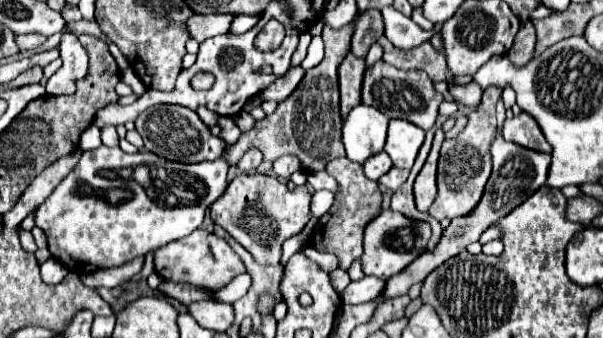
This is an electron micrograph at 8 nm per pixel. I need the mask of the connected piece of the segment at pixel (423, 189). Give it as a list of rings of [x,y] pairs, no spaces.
[[[437,130],[429,158],[427,158],[423,170],[419,172],[419,176],[415,178],[413,194],[415,194],[415,206],[419,212],[427,212],[437,196],[437,182],[435,182],[437,180],[437,158],[439,158],[439,150],[441,150],[443,140],[445,140],[443,130]]]

